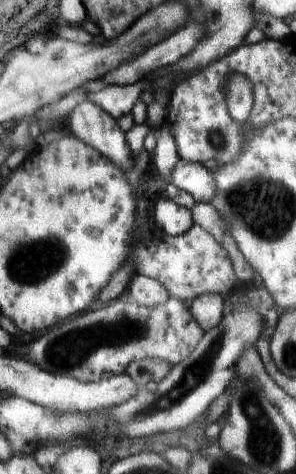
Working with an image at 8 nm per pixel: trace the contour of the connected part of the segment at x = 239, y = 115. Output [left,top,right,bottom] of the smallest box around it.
[226,73,254,125]

